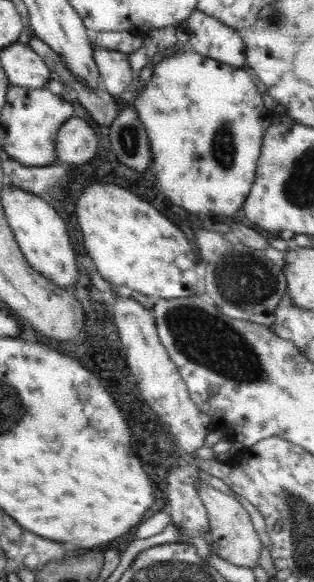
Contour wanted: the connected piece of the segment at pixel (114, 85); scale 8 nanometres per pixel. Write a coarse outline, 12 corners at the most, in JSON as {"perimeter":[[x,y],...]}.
{"perimeter":[[94,45],[106,91],[124,98],[136,76],[127,55]]}

